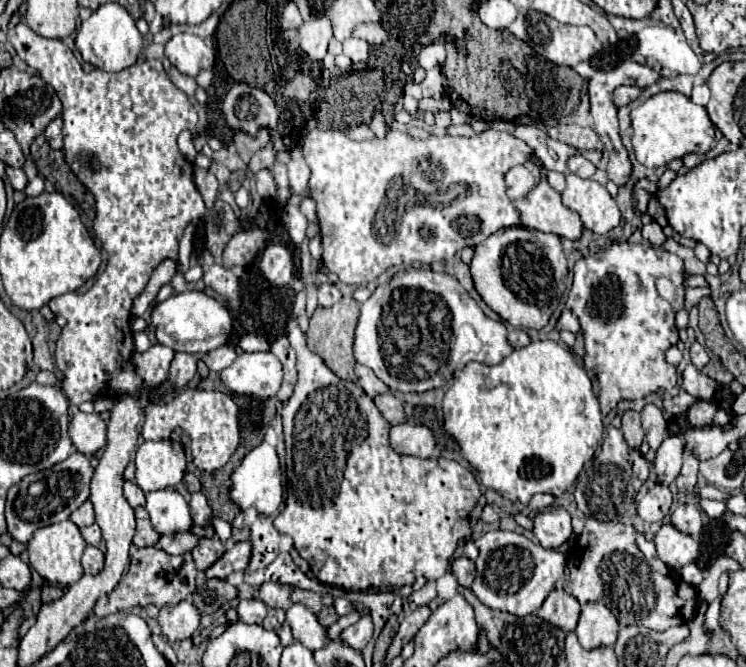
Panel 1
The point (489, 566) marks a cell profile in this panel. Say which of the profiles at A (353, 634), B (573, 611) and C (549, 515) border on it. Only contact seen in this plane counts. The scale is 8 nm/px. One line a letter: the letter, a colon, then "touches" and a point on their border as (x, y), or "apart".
A: apart
B: touches (545, 599)
C: touches (545, 547)

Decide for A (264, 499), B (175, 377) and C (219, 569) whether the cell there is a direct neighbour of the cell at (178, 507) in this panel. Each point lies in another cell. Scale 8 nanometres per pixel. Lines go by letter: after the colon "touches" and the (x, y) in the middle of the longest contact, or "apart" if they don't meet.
A: apart
B: apart
C: apart

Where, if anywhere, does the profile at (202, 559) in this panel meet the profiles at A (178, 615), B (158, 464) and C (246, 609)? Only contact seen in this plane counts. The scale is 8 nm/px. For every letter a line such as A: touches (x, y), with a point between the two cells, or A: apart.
A: apart
B: apart
C: apart

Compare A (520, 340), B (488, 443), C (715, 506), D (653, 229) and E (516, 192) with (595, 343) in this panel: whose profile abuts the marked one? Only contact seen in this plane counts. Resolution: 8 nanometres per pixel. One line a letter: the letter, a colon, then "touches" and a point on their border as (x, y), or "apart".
A: apart
B: touches (599, 404)
C: apart
D: touches (655, 246)
E: apart

